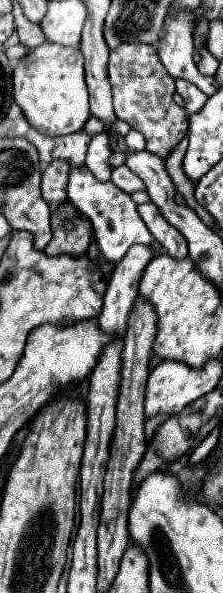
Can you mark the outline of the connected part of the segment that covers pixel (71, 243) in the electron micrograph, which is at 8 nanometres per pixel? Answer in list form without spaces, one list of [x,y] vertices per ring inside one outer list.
[[[64,202],[52,210],[52,242],[44,248],[48,256],[80,256],[88,250],[90,242],[92,222],[84,218],[72,202]]]

